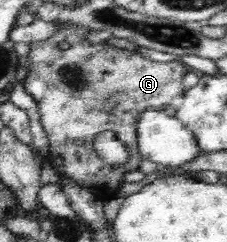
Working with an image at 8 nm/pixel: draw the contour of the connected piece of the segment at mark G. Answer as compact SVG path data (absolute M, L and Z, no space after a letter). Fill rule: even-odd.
M63 17L53 21L57 32L49 40L43 43L29 44L31 53L25 60L28 69L27 76L22 84L37 103L40 113L40 122L47 133L49 140L48 158L53 168L60 176L75 181L77 185L85 188L85 191L95 192L98 197L107 199L114 196L117 188L123 184L125 174L139 170L139 164L144 159L138 150L137 144L137 120L147 110L165 110L165 104L169 104L175 96L183 94L184 86L182 78L189 71L189 66L180 60L173 62L153 62L131 50L122 50L107 44L106 41L97 45L87 43L86 34L91 32L88 28L70 26L63 21ZM60 43L71 44L68 51L59 49ZM111 131L115 133L117 140L121 141L129 150L129 162L111 166L107 164L95 150L94 138L100 132Z

